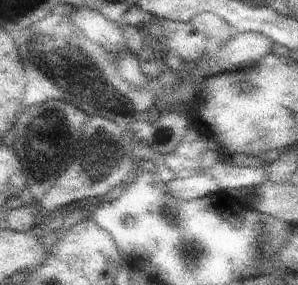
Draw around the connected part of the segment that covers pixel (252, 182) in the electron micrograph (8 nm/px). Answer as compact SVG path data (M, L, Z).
M216 163L204 172L212 175L222 190L242 187L260 186L268 180L267 172L269 165L254 167L240 167L226 163Z

